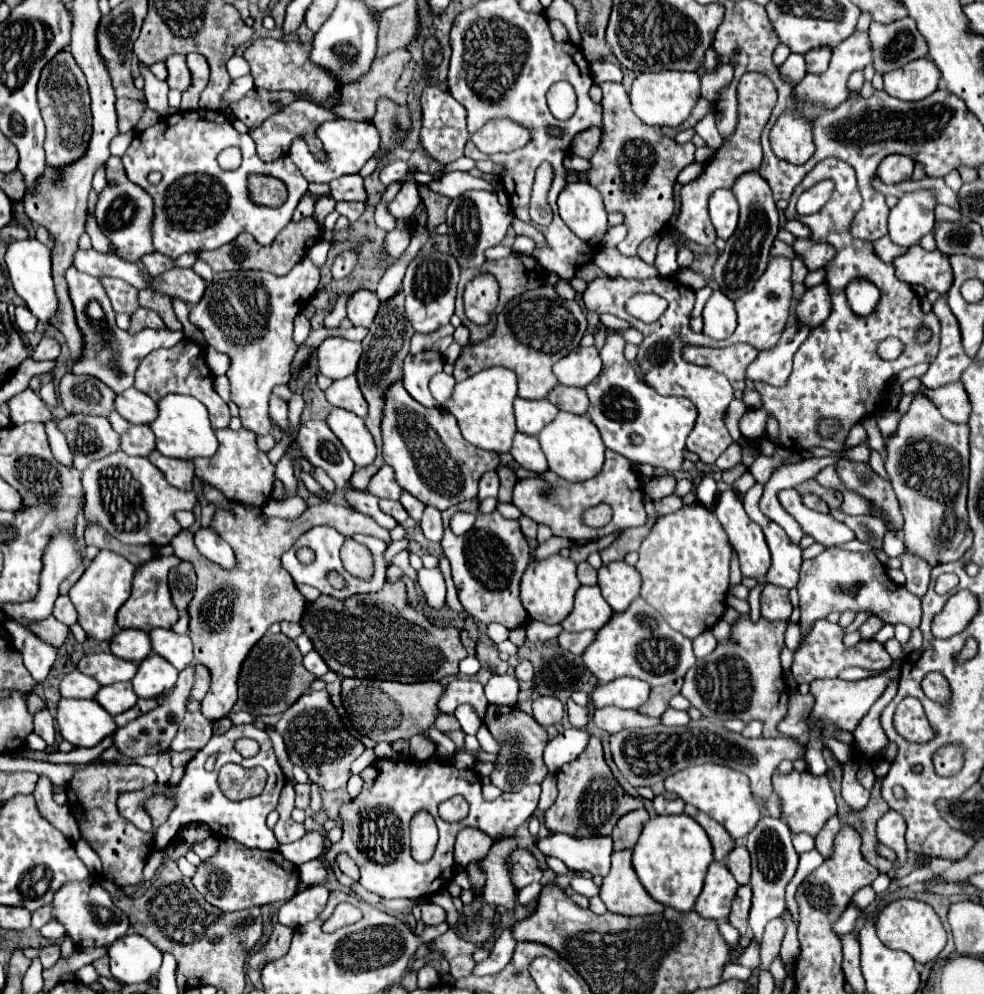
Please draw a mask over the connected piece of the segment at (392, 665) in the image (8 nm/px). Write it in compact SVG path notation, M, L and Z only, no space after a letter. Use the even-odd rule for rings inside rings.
M402 581L386 583L382 591L362 595L348 605L348 601L338 601L330 595L320 595L316 601L310 601L300 619L304 633L314 643L314 649L320 653L324 663L334 673L344 677L362 677L362 679L384 679L400 683L416 681L442 681L444 677L458 675L458 663L468 657L458 627L436 627L430 623L422 611L414 609L408 601L406 587Z

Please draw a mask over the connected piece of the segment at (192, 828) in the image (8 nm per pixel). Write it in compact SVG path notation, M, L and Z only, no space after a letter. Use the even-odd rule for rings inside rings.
M188 824L182 828L180 835L186 842L193 845L196 842L202 842L213 834L208 825Z

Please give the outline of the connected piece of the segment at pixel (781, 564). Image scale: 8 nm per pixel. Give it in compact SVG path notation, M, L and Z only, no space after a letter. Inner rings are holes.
M756 483L744 495L742 503L744 503L748 517L752 517L752 521L762 527L766 541L768 541L768 547L770 547L770 553L772 553L772 565L770 565L768 575L766 575L768 583L778 583L782 587L792 589L798 583L800 565L802 565L802 549L788 539L786 531L778 523L774 523L772 519L768 519L760 511L758 501L762 497L762 491L764 491L764 485Z

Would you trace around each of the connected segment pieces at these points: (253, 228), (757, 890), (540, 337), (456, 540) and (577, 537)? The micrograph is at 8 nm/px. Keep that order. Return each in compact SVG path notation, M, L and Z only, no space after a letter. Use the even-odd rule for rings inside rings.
M178 111L160 119L158 125L138 133L132 145L126 149L124 169L130 181L146 189L154 197L154 247L168 257L180 257L190 251L218 249L242 231L252 233L258 243L270 245L274 237L292 221L292 213L298 201L308 191L308 181L302 177L292 159L280 157L272 163L264 163L256 155L256 145L250 135L238 133L230 119L220 111ZM226 147L240 147L242 163L238 169L222 169L216 161L218 153ZM252 171L278 177L288 187L288 199L282 207L258 207L248 199L246 179ZM148 173L162 173L158 185L146 181Z
M762 817L758 821L758 825L750 831L746 841L748 841L746 847L750 851L750 859L752 859L752 877L750 877L752 909L750 909L748 927L752 933L752 939L760 945L766 923L770 919L782 915L786 909L784 889L796 873L798 853L792 847L792 831L786 827L786 823L782 823L780 819L774 819L774 817Z
M552 285L526 291L512 299L498 315L496 331L478 345L468 345L454 365L454 379L462 381L484 367L502 365L518 375L518 395L522 399L542 399L556 385L558 379L552 373L552 365L580 345L586 331L586 317L576 301L564 301L558 297Z
M450 507L442 513L444 537L442 549L452 567L452 579L458 589L458 599L462 607L474 615L480 623L502 623L508 629L522 625L528 615L526 609L518 603L520 579L524 569L530 563L530 549L520 531L518 521L506 521L498 511L488 515L478 515L474 527L464 535L450 533L448 521L456 509Z
M606 451L606 463L602 471L584 481L584 483L568 483L566 479L554 475L552 471L546 471L542 477L532 477L532 479L520 479L514 487L514 505L532 521L546 525L552 529L554 535L566 537L570 541L582 541L582 539L592 539L592 537L604 537L628 527L642 527L646 523L646 513L644 513L644 489L638 473L634 471L632 463L614 453ZM608 503L612 507L612 521L600 529L588 527L582 521L582 513L588 507Z

